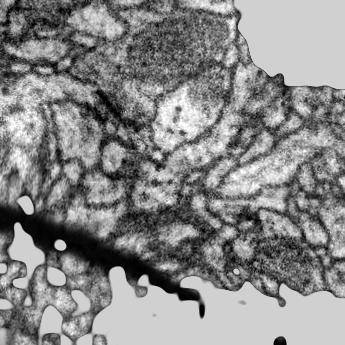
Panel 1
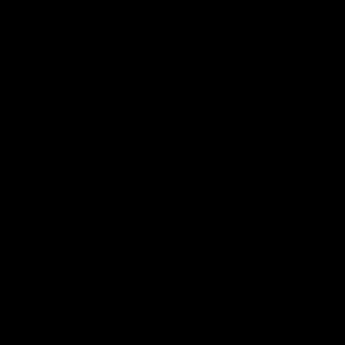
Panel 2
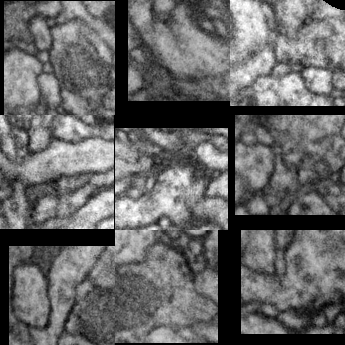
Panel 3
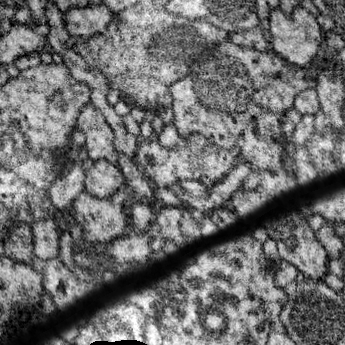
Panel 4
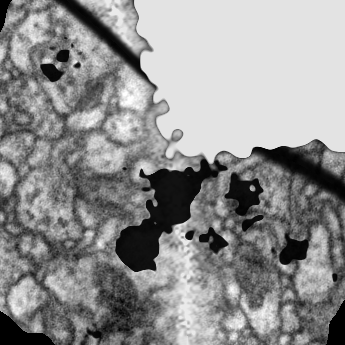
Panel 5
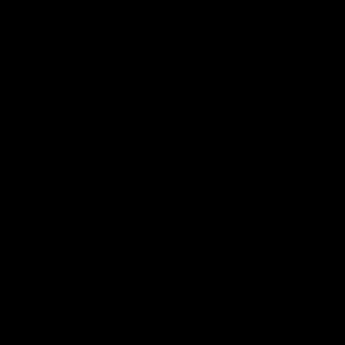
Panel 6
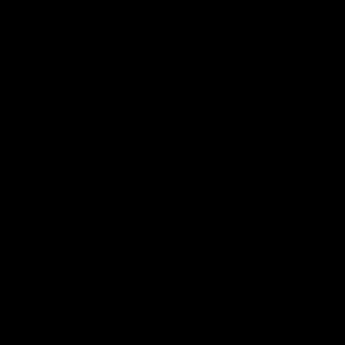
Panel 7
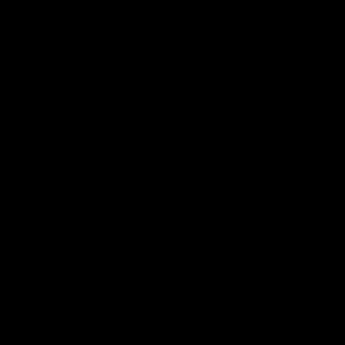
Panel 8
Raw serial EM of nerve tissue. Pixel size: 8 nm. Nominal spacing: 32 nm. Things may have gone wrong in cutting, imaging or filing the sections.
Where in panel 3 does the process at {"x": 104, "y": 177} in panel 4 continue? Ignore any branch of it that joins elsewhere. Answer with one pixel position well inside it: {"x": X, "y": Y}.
{"x": 219, "y": 210}

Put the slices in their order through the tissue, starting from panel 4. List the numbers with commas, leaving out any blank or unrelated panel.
4, 5, 1, 3

